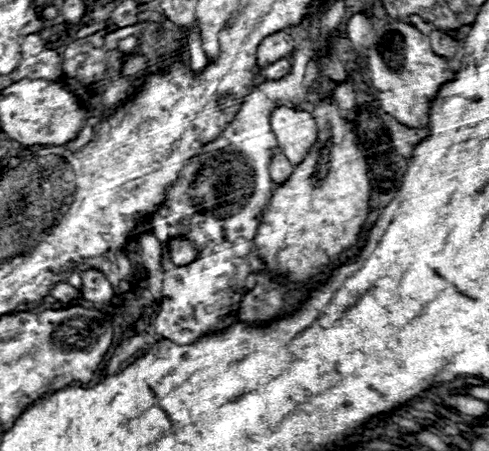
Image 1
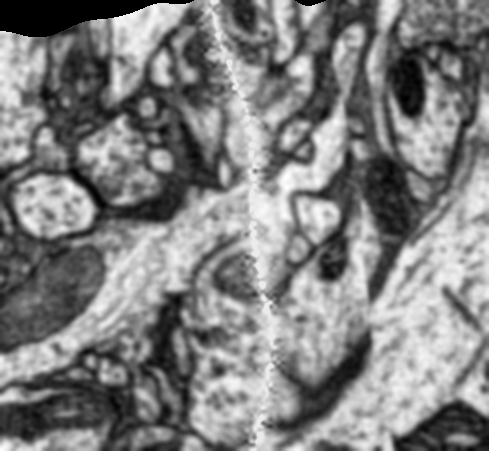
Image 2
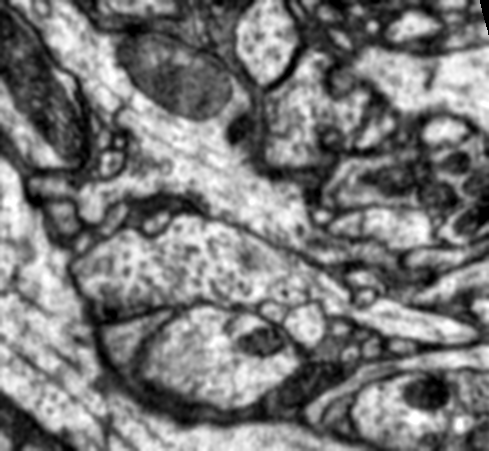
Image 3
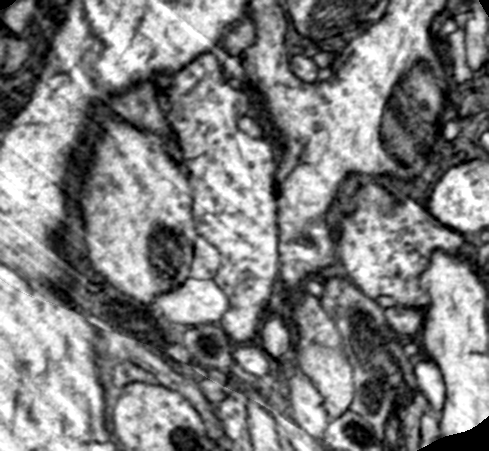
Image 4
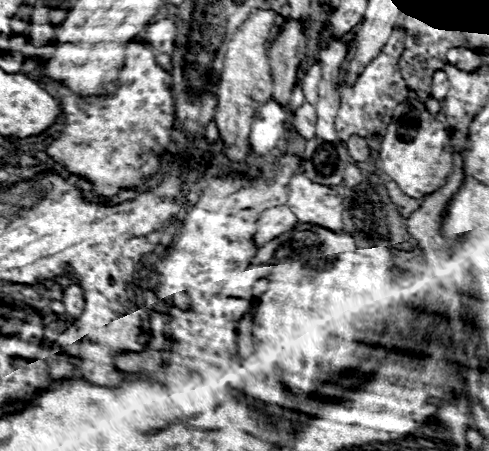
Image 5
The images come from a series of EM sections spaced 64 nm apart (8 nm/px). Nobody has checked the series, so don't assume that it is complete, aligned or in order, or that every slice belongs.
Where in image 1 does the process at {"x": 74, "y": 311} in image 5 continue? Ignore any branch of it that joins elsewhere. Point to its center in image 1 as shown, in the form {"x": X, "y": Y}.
{"x": 94, "y": 286}

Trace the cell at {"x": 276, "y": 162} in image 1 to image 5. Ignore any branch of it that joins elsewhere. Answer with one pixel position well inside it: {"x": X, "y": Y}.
{"x": 279, "y": 219}

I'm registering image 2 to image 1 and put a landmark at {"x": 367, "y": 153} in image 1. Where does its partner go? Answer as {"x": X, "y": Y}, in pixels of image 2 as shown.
{"x": 381, "y": 198}

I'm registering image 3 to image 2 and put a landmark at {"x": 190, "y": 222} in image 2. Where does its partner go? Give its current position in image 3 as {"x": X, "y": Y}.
{"x": 273, "y": 192}

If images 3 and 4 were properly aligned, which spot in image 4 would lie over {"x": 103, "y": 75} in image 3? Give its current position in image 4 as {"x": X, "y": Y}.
{"x": 394, "y": 42}

